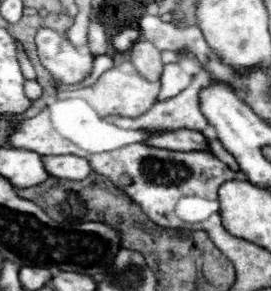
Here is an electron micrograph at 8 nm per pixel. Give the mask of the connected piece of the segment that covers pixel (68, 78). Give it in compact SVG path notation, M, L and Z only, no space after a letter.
M40 29L36 33L38 57L52 77L64 85L78 85L92 73L94 57L74 47L70 41L60 37L52 29Z

